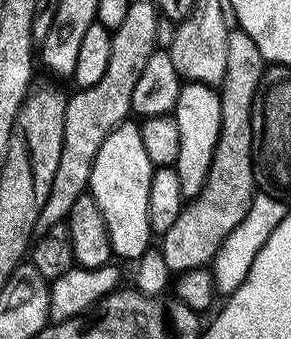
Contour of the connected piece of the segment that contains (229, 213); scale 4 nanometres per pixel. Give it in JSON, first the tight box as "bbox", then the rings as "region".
{"bbox":[160,30,268,274],"region":[[[241,30],[231,31],[228,70],[220,85],[220,142],[216,146],[216,158],[212,158],[212,170],[208,170],[208,182],[204,182],[204,190],[198,199],[187,203],[176,226],[172,226],[172,230],[160,240],[160,251],[171,274],[210,268],[232,230],[236,230],[236,226],[248,218],[248,210],[252,210],[252,202],[259,191],[252,154],[252,110],[267,67],[268,61],[262,57],[260,46],[252,42],[250,35]]]}

